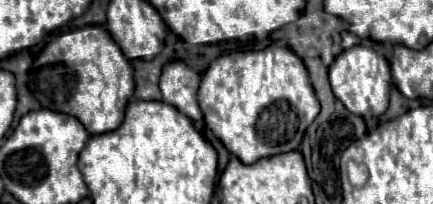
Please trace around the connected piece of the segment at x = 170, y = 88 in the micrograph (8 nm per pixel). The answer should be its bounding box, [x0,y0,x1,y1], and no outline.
[159,60,203,120]

